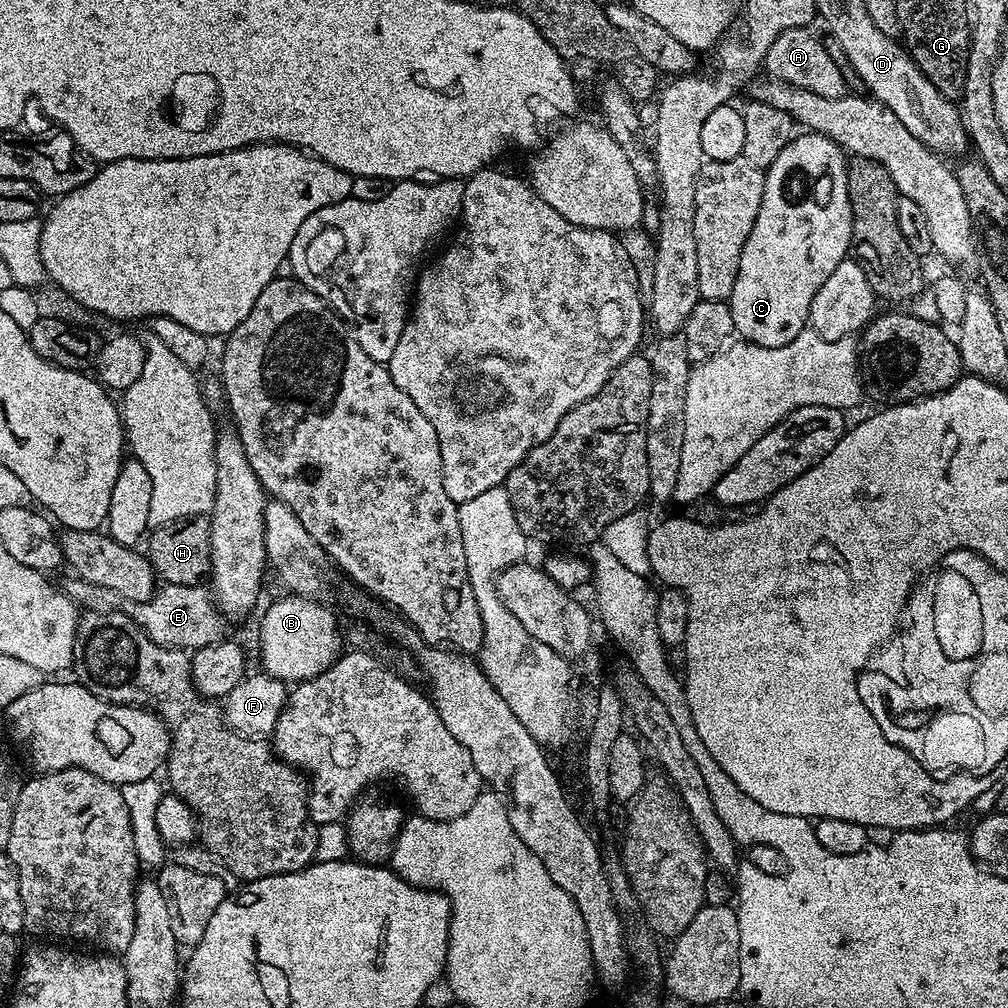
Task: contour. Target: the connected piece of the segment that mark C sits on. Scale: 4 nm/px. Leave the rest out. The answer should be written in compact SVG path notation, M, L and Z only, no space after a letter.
M805 131L803 134L793 135L791 142L766 169L762 206L758 206L758 218L754 218L754 230L750 230L750 238L746 238L746 246L742 250L742 262L738 262L738 278L734 278L734 290L726 301L730 314L734 318L735 335L741 341L771 348L786 346L786 342L798 338L798 334L805 331L810 314L810 302L814 302L814 294L818 294L818 286L822 286L822 282L826 282L826 278L834 274L835 268L845 260L852 247L852 207L848 193L848 166L846 153L840 145L823 136L821 132Z

